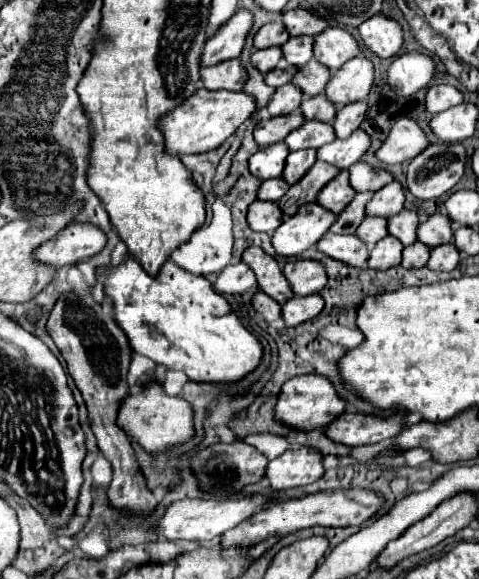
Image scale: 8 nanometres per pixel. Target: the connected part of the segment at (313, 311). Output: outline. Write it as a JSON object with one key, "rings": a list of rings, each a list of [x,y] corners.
{"rings":[[[319,293],[307,297],[295,297],[283,305],[283,321],[287,327],[297,327],[309,319],[315,319],[325,309],[325,301]]]}

